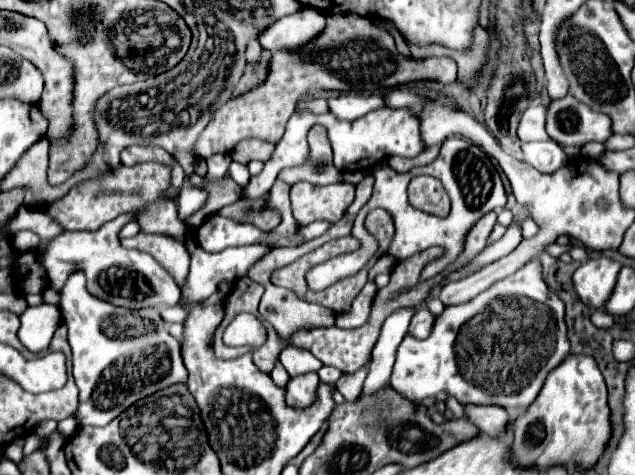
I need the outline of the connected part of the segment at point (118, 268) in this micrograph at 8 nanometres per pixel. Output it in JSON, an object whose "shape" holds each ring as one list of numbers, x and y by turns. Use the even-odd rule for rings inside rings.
{"shape":[[135,212,121,214,115,220,103,224,95,232,63,232,43,248,43,266,49,276,49,286,53,290,63,290,67,276,71,272,85,272,87,290,109,304,123,308,149,308,149,306,177,306,181,290,173,276,147,252,133,248,123,248,119,244,119,232,127,222,135,220],[121,288,121,292,119,292]]}

